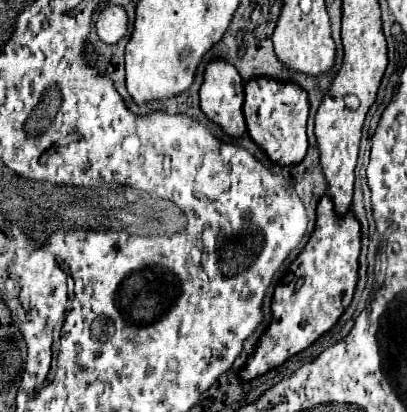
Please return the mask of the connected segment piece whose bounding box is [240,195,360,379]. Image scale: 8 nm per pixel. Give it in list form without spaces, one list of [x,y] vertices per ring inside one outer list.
[[[324,195],[318,201],[316,207],[316,227],[314,233],[310,235],[306,247],[302,249],[302,253],[290,263],[288,267],[288,277],[290,281],[280,283],[278,289],[274,291],[272,297],[272,323],[266,329],[266,333],[262,335],[254,355],[248,359],[246,367],[242,369],[242,379],[254,379],[270,369],[280,367],[286,359],[290,359],[292,355],[304,351],[306,347],[310,347],[320,335],[324,335],[326,331],[330,331],[338,317],[344,313],[344,309],[350,305],[356,283],[358,283],[358,253],[360,253],[360,223],[354,217],[354,213],[344,213],[338,215],[334,211],[334,205],[330,201],[330,195]]]

